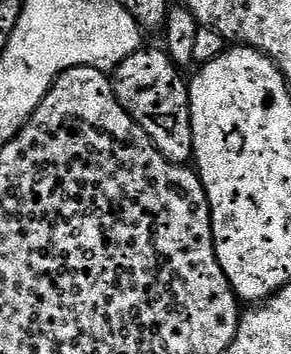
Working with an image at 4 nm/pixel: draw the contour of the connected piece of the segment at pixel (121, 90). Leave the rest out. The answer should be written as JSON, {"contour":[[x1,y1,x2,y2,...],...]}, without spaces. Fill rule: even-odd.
{"contour":[[144,46,114,69,115,97,155,143,155,149,173,164,186,165,193,156,193,126,189,84,162,47]]}

